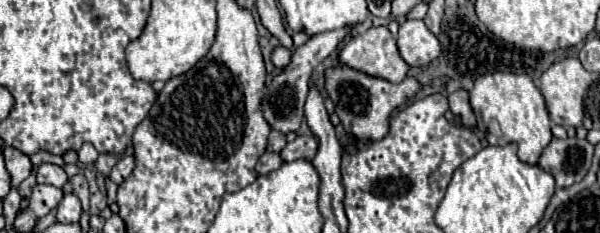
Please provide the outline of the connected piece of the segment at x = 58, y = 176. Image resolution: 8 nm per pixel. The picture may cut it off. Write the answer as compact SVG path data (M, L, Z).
M41 164L37 170L37 182L39 184L51 184L57 188L63 188L67 184L67 174L63 168L55 166L55 164Z

